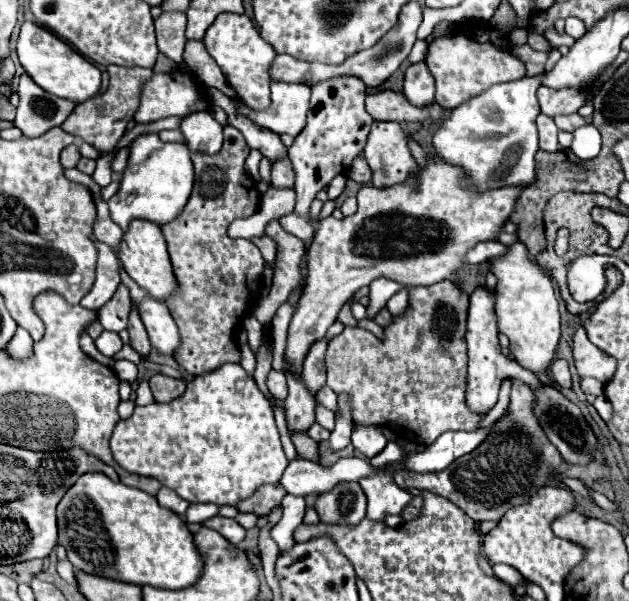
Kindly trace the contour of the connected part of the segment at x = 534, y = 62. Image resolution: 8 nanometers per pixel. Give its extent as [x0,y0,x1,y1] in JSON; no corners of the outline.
[511,44,549,76]

